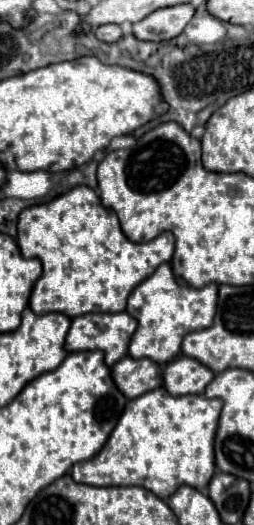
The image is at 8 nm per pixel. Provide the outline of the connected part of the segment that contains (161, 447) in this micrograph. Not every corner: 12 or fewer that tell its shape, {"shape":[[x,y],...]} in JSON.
{"shape":[[220,399],[128,401],[76,483],[206,491]]}

